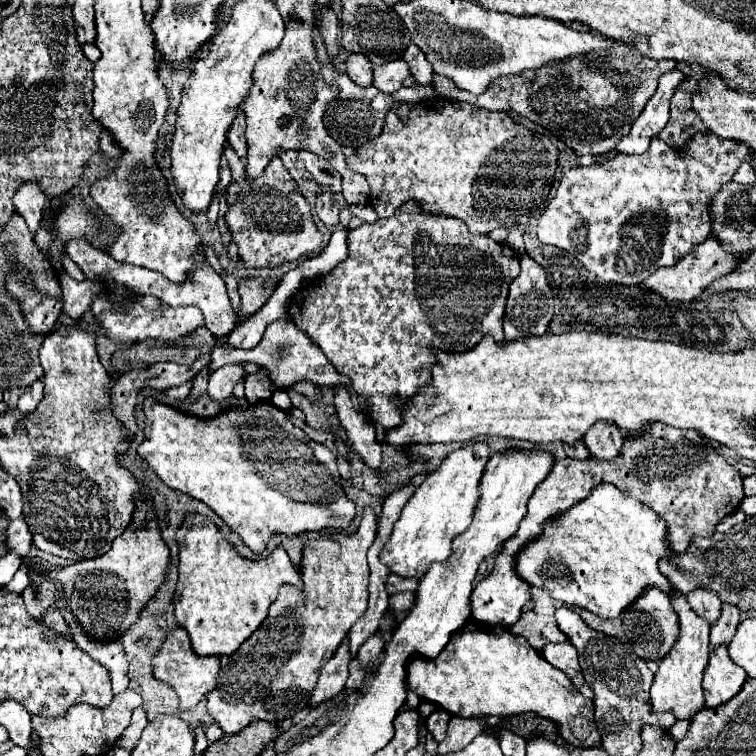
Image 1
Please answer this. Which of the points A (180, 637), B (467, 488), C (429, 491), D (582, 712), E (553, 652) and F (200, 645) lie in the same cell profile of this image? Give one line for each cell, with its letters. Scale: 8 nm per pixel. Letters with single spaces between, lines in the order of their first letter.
A
B C
D
E
F

